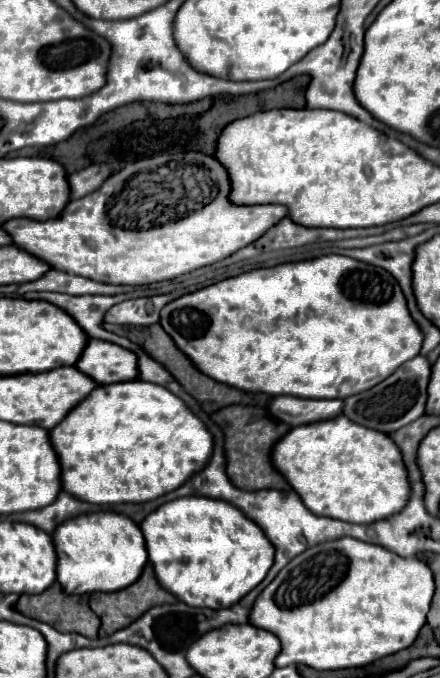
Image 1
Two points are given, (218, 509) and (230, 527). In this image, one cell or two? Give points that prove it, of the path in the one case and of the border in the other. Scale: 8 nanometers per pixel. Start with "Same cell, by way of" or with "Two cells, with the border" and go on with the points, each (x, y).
Same cell, by way of (226, 518)

